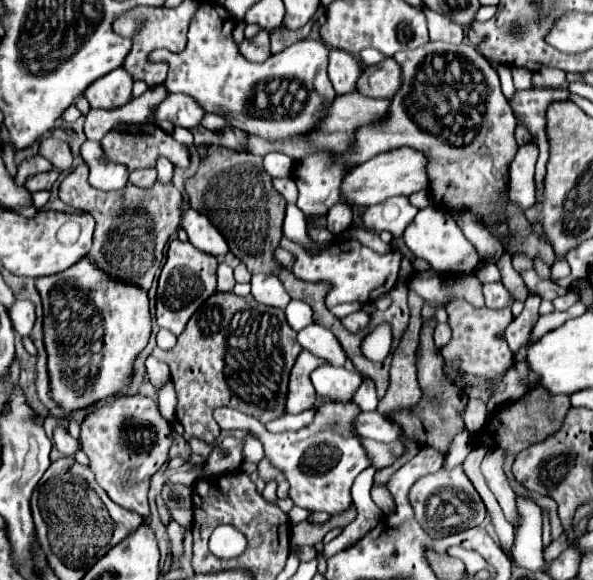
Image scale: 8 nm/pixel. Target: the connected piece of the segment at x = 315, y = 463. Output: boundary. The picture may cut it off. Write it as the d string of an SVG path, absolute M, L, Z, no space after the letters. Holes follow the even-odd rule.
M331 401L321 407L321 415L317 415L317 423L325 423L325 429L315 433L315 421L307 425L305 435L303 431L285 431L285 433L269 433L257 419L243 415L241 411L221 407L215 411L215 421L221 429L245 429L257 433L261 443L265 445L265 455L269 461L285 473L285 479L293 491L293 503L311 511L327 511L329 515L337 515L351 507L351 485L355 477L371 467L371 459L361 445L361 437L353 427L353 419L357 417L359 405L353 401L339 403ZM301 457L301 461L299 461Z

